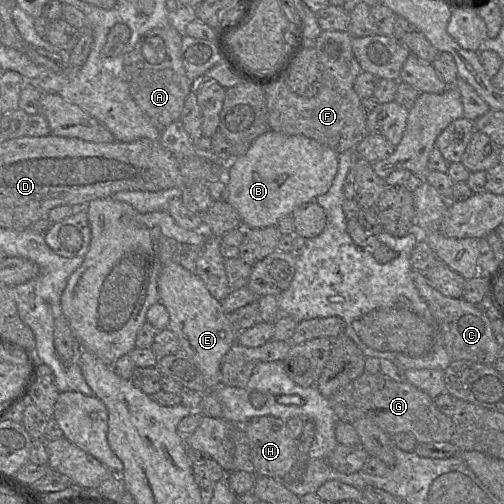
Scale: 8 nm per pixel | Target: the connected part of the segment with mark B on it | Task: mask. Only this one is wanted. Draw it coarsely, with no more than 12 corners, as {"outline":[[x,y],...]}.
{"outline":[[269,130],[229,163],[243,229],[325,194],[338,154]]}

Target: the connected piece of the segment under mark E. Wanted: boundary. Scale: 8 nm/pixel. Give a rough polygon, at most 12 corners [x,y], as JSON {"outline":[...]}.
{"outline":[[177,263],[159,302],[206,390],[236,343],[221,302]]}

